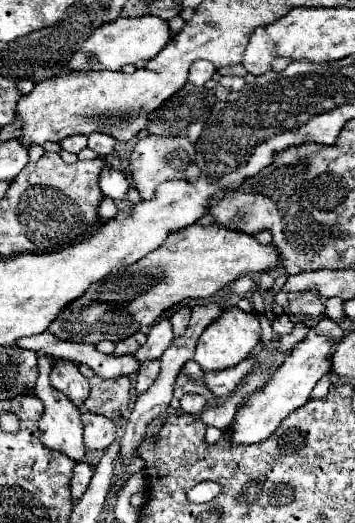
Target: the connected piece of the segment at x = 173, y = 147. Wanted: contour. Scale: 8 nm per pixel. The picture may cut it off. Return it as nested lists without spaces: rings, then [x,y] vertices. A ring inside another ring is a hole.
[[[146,136],[142,138],[130,156],[130,172],[134,184],[144,200],[150,200],[156,194],[156,188],[168,180],[196,182],[200,178],[200,166],[196,164],[196,148],[186,138],[164,138],[164,136]]]

